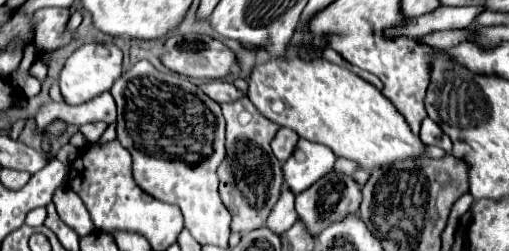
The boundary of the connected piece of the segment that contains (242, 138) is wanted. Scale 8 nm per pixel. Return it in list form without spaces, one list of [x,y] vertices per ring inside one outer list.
[[[207,81],[201,85],[201,91],[213,101],[223,103],[221,109],[227,119],[227,157],[217,173],[221,179],[219,193],[223,205],[231,213],[231,233],[249,233],[265,225],[265,219],[281,193],[281,161],[269,147],[271,139],[281,127],[265,119],[249,101],[249,97],[243,95],[233,83]]]

